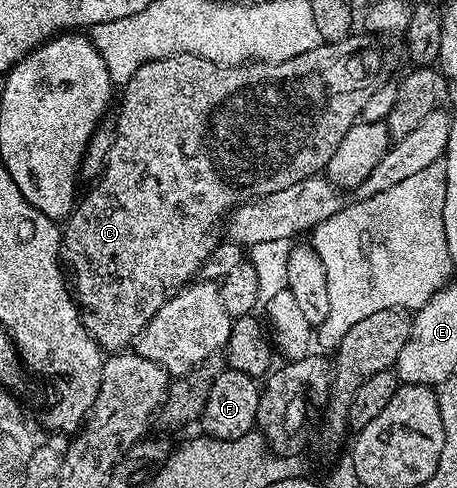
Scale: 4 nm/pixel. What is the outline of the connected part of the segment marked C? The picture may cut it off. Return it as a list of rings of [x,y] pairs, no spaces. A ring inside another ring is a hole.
[[[350,34],[334,44],[322,42],[317,47],[307,50],[307,54],[299,54],[278,64],[250,62],[225,68],[222,64],[205,60],[195,54],[175,54],[171,58],[147,62],[139,66],[139,70],[135,70],[133,77],[123,86],[122,92],[125,93],[121,96],[121,110],[117,114],[117,133],[112,133],[109,155],[99,176],[101,181],[85,197],[82,195],[76,201],[73,211],[64,221],[61,233],[63,260],[67,268],[69,263],[69,268],[73,271],[72,283],[75,285],[75,299],[79,305],[81,321],[92,340],[106,353],[112,354],[128,349],[145,329],[147,322],[155,318],[159,306],[168,302],[174,292],[181,291],[200,273],[201,265],[219,243],[217,223],[221,219],[222,223],[234,208],[267,194],[287,190],[287,186],[295,186],[295,182],[306,180],[309,176],[324,173],[335,150],[339,150],[339,142],[343,142],[347,130],[351,130],[351,126],[362,119],[361,112],[370,101],[371,95],[398,75],[395,49],[380,44],[377,41],[380,39],[376,35],[357,35]]]

